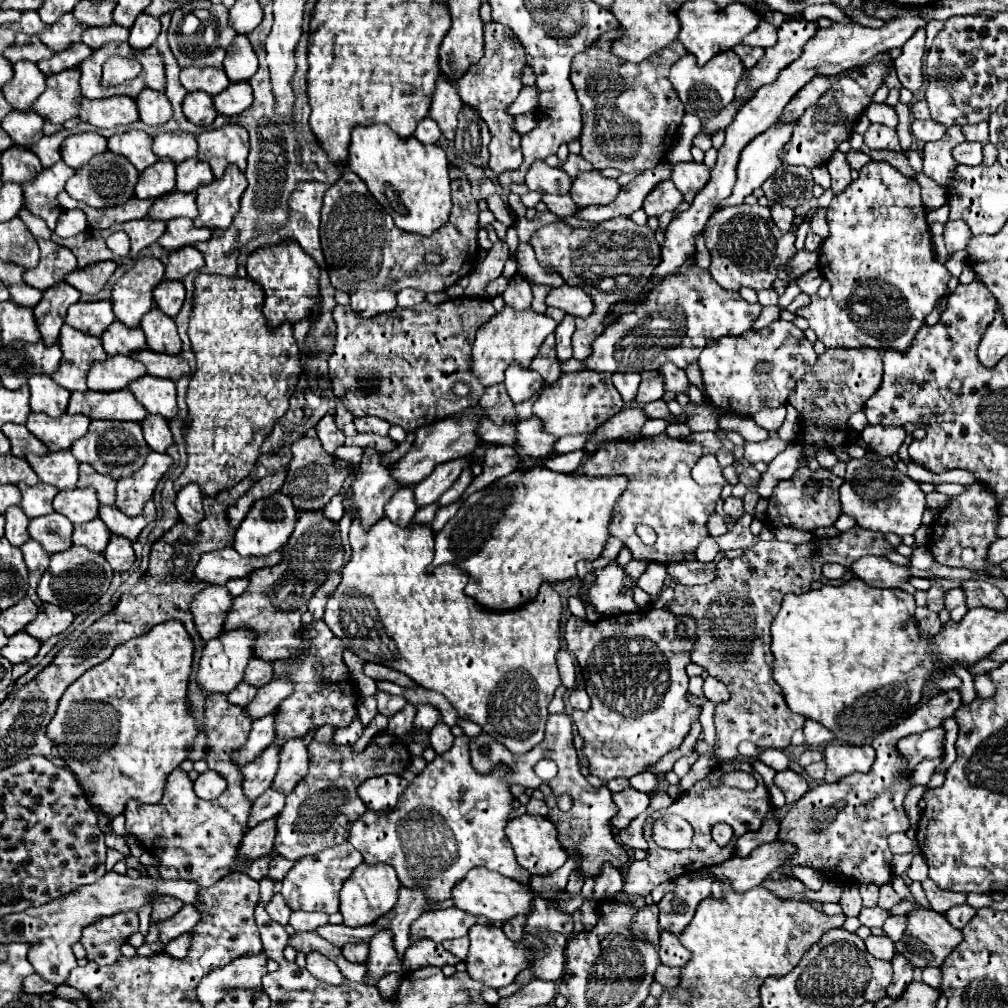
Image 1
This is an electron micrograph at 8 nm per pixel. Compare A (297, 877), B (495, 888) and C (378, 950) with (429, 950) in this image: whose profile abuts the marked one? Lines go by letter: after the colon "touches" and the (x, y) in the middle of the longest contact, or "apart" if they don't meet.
A: apart
B: apart
C: touches (404, 963)

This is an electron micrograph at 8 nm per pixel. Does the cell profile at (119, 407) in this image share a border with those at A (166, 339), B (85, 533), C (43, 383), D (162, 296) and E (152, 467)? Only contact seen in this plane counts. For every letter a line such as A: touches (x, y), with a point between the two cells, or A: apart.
A: apart
B: apart
C: touches (67, 402)
D: apart
E: apart

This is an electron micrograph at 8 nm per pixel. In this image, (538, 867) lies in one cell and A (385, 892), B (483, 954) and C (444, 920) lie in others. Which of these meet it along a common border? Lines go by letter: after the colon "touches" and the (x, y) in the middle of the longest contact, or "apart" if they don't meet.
A: apart
B: apart
C: apart

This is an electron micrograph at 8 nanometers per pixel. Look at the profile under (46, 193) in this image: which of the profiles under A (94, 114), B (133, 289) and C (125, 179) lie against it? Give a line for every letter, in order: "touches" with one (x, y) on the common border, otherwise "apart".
A: apart
B: apart
C: touches (67, 180)

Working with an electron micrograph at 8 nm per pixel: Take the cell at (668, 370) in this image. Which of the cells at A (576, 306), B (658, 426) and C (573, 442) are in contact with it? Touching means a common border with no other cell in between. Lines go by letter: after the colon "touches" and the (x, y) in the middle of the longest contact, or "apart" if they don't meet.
A: apart
B: apart
C: apart

